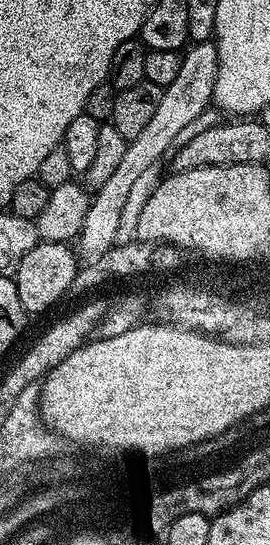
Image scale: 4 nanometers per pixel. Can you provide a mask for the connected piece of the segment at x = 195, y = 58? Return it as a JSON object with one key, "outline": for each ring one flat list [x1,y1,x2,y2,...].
{"outline":[[212,40,190,44,184,50,179,75,175,75,175,80,162,88,159,107,155,110,155,116,147,122,147,127,143,127,142,133,134,141,126,144,123,159,115,167,115,172,107,179,107,183,98,186,92,194,87,219,83,219,81,235,75,242,82,258,94,259,113,248,120,215,123,212,123,207,126,206,127,195,130,194,132,185,143,171,156,166,165,151,176,144,176,136,183,127,189,123,194,123,195,119,203,117,205,111,213,105,213,92,215,91,218,67,217,46]]}

